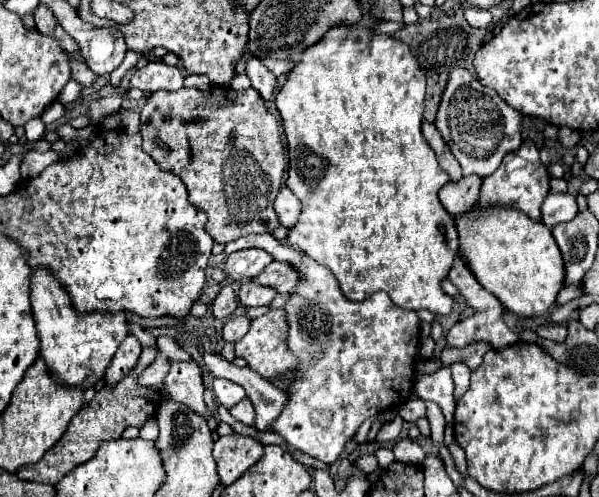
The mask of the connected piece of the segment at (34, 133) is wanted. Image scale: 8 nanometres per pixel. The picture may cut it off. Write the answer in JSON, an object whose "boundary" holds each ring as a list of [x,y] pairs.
{"boundary":[[[32,118],[24,128],[26,128],[26,140],[28,140],[30,144],[38,142],[38,140],[44,136],[44,124],[42,124],[40,118]]]}

